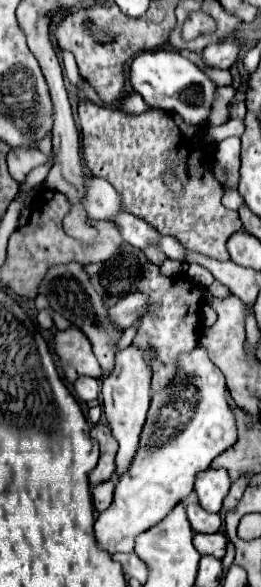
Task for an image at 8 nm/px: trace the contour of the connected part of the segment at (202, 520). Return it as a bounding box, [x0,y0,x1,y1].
[186,503,222,533]

